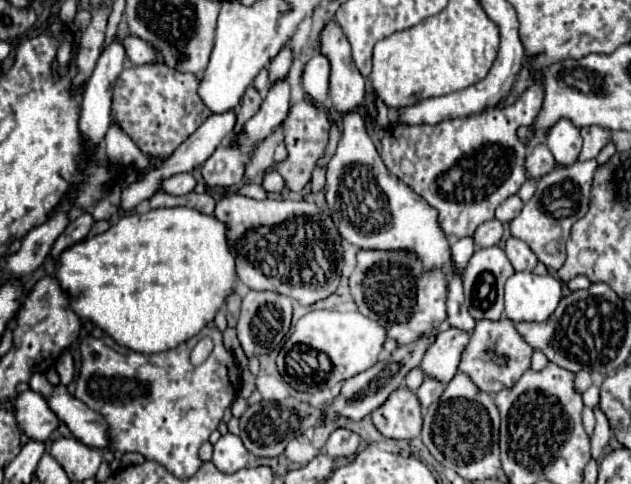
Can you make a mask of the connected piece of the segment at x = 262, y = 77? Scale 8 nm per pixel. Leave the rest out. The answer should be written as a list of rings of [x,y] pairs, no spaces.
[[[263,68],[259,74],[254,79],[253,86],[259,91],[261,97],[264,99],[267,95],[267,92],[270,88],[268,84],[268,71],[267,69]]]

